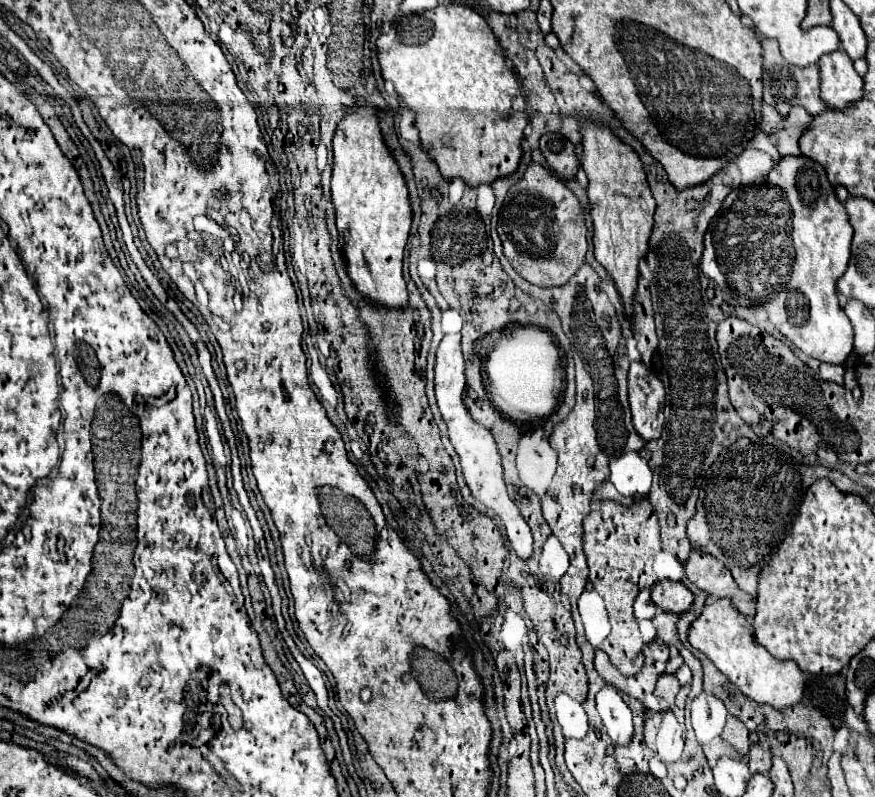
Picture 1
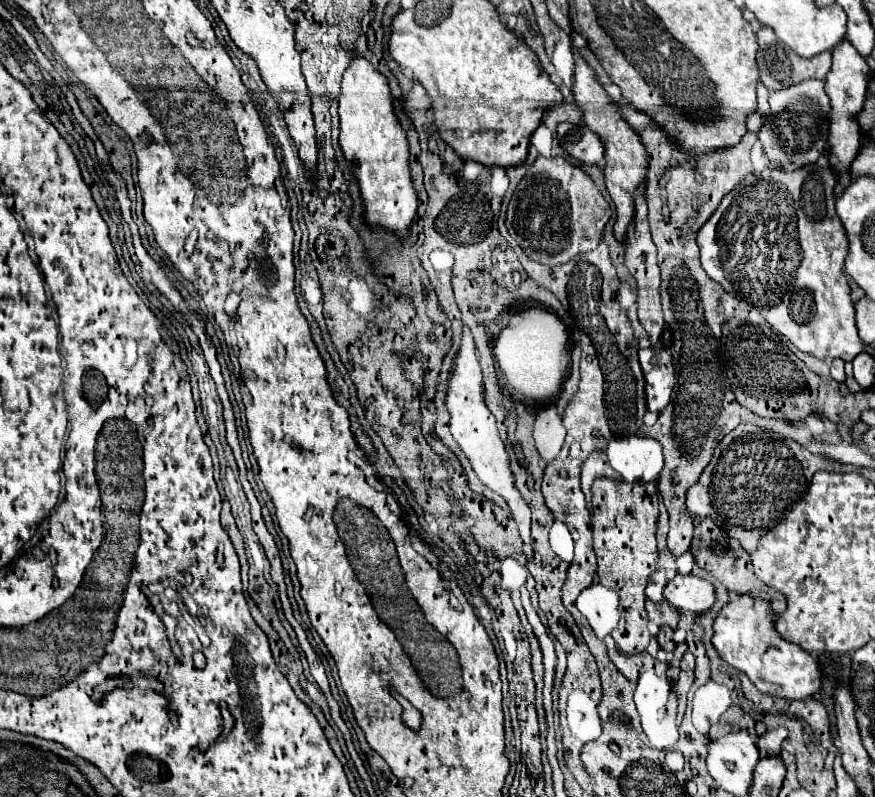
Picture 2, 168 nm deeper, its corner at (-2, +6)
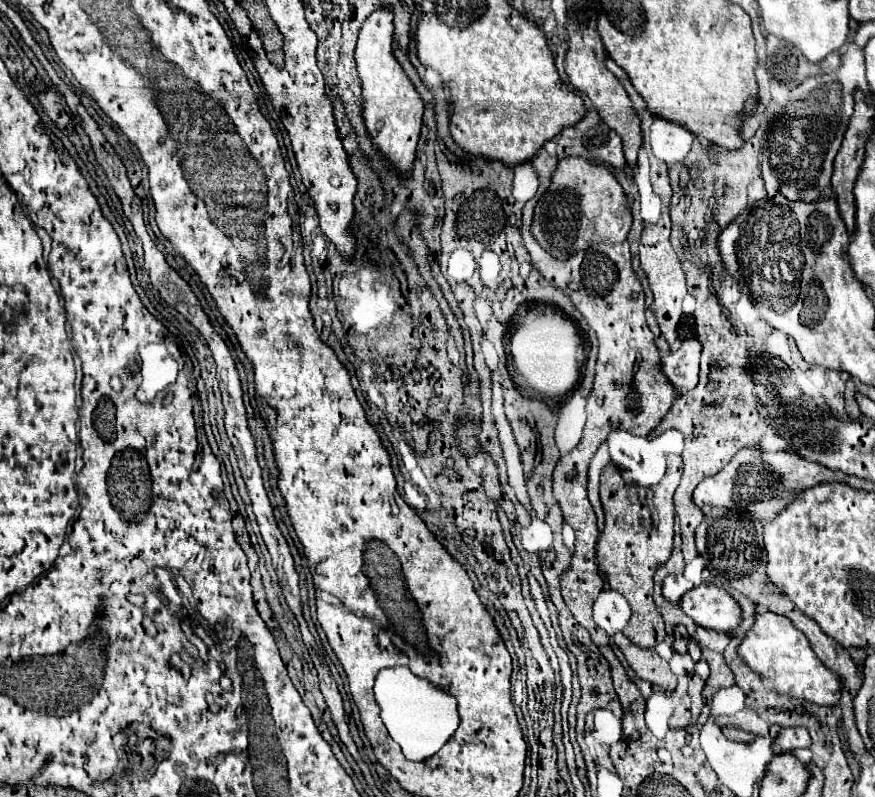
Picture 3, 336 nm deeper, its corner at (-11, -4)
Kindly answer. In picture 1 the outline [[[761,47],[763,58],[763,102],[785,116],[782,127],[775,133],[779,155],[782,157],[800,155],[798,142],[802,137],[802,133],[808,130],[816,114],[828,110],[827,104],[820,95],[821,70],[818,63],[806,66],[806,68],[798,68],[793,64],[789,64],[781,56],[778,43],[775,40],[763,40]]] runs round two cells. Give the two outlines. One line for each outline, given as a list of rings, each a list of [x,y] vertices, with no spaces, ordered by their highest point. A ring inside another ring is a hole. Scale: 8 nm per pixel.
[[[763,40],[761,42],[763,58],[763,102],[772,106],[775,111],[786,116],[795,107],[799,106],[807,110],[808,114],[815,117],[816,114],[828,110],[827,104],[820,95],[821,70],[818,63],[798,68],[789,64],[780,54],[778,43],[775,40]]]
[[[795,106],[785,116],[782,127],[775,133],[779,155],[782,157],[800,155],[799,139],[802,137],[802,133],[808,130],[812,121],[811,114],[808,114],[807,110],[799,106]]]

